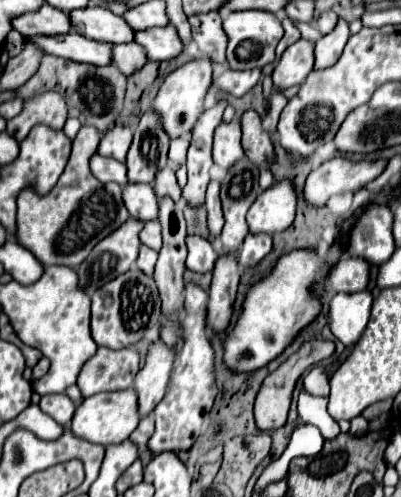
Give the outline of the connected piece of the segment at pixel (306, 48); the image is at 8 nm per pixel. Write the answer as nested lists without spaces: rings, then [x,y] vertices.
[[[300,38],[292,44],[280,58],[280,64],[272,72],[274,86],[290,88],[294,84],[302,84],[302,80],[314,68],[314,42]]]

